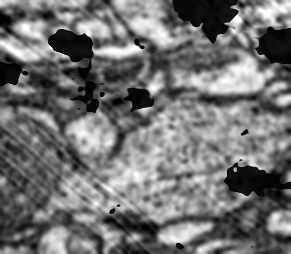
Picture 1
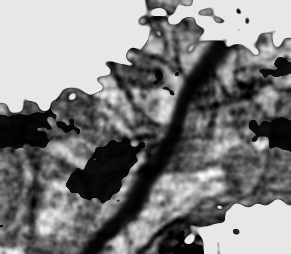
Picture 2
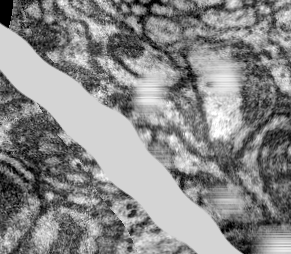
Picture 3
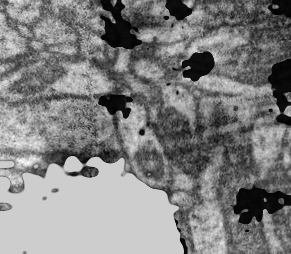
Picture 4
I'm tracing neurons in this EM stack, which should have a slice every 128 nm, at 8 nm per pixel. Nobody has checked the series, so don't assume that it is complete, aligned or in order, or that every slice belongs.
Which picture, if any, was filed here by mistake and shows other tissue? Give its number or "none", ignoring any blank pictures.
none

